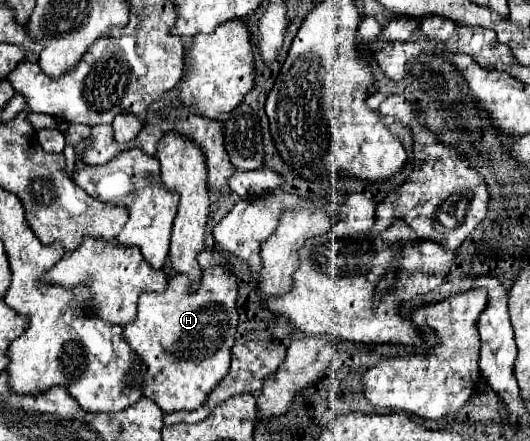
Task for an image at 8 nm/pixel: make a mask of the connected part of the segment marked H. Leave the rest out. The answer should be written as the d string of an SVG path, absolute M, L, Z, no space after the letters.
M203 250L199 264L203 266L203 284L195 294L187 290L187 278L173 276L163 292L143 292L139 296L139 314L137 318L123 326L123 336L131 350L135 352L139 364L131 370L129 380L135 386L141 386L143 396L157 402L163 412L177 412L177 410L197 410L205 404L211 390L221 384L221 380L229 372L229 350L235 340L237 328L237 280L229 272L225 258L219 252Z

